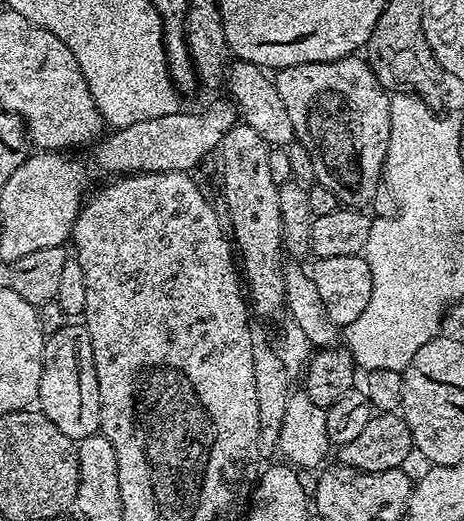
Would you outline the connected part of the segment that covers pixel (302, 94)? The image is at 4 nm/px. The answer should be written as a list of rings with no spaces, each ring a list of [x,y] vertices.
[[[351,54],[346,59],[291,65],[276,72],[275,82],[279,97],[283,97],[283,105],[287,105],[287,113],[291,116],[296,142],[301,143],[307,153],[311,153],[316,182],[331,189],[338,204],[349,209],[368,208],[379,194],[377,186],[383,183],[388,134],[391,133],[390,92],[374,77],[368,62]]]

